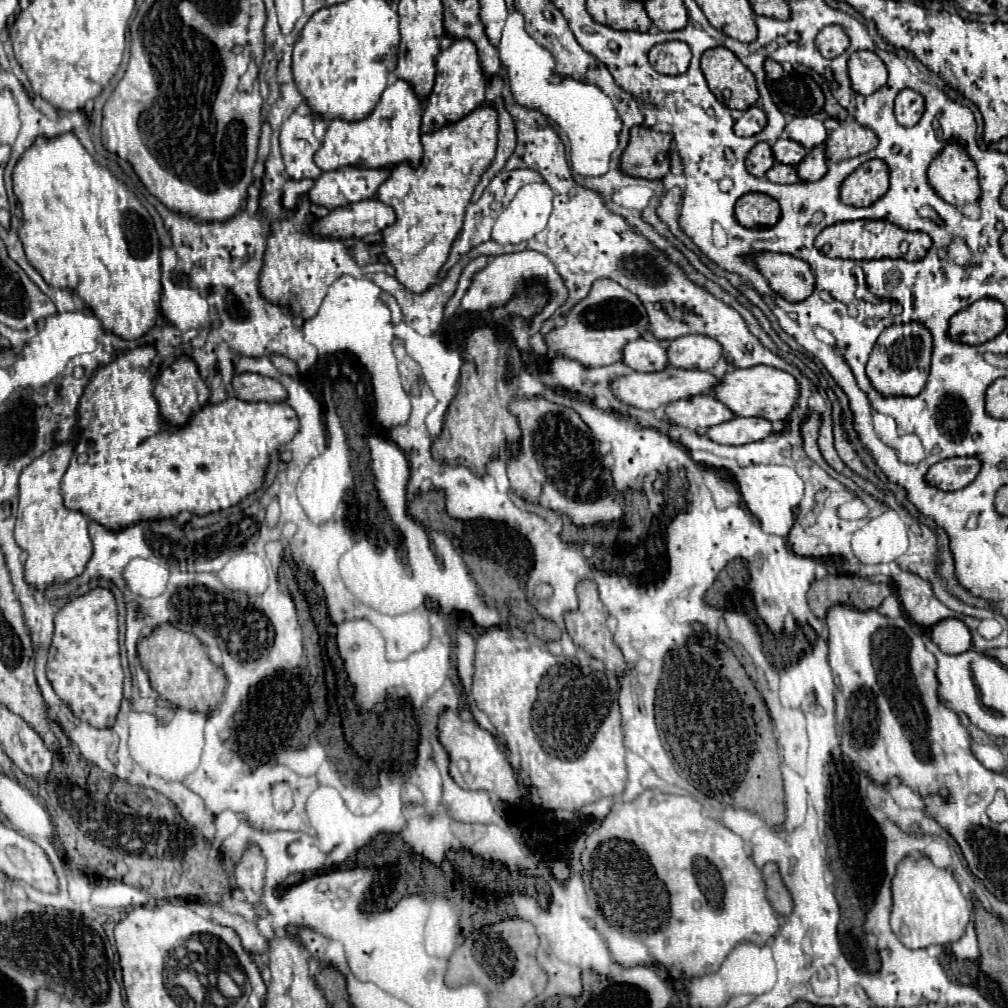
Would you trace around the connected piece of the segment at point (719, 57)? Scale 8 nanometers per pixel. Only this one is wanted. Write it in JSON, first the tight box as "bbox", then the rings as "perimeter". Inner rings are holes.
{"bbox":[702,48,758,110],"perimeter":[[[728,48],[706,50],[702,54],[702,74],[714,96],[720,96],[726,88],[732,92],[728,108],[748,110],[756,104],[758,90],[754,76]]]}

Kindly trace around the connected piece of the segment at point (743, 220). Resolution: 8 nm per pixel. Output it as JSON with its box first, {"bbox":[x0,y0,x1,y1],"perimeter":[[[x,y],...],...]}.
{"bbox":[734,194,780,228],"perimeter":[[[744,194],[738,198],[734,208],[736,220],[744,228],[758,228],[758,226],[774,226],[780,220],[780,206],[768,194]]]}

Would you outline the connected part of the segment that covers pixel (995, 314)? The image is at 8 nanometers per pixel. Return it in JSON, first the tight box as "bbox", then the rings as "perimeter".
{"bbox":[948,300,1006,344],"perimeter":[[[978,300],[950,318],[948,336],[954,342],[984,344],[1006,326],[1006,310],[998,300]]]}

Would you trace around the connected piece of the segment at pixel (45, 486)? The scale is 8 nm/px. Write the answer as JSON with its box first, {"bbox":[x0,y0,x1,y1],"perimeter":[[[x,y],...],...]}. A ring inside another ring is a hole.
{"bbox":[14,438,92,592],"perimeter":[[[76,438],[66,444],[58,444],[30,462],[20,474],[20,506],[14,540],[28,554],[24,564],[24,580],[40,592],[50,588],[54,582],[68,582],[80,576],[92,556],[88,518],[82,512],[68,510],[60,496],[60,480],[68,468],[74,444]]]}

